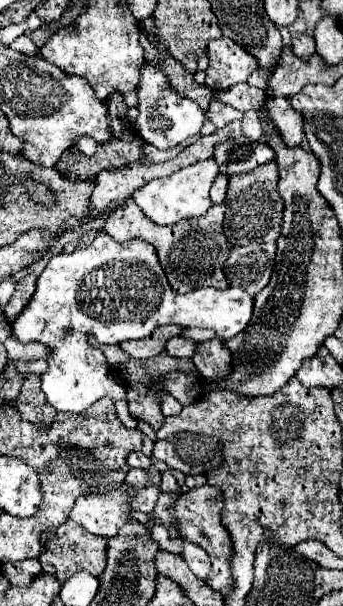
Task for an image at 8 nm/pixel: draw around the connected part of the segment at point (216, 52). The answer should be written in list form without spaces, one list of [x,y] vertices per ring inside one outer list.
[[[231,38],[211,40],[207,44],[209,68],[205,86],[211,90],[227,90],[247,78],[257,70],[257,62],[241,46],[231,42]]]

